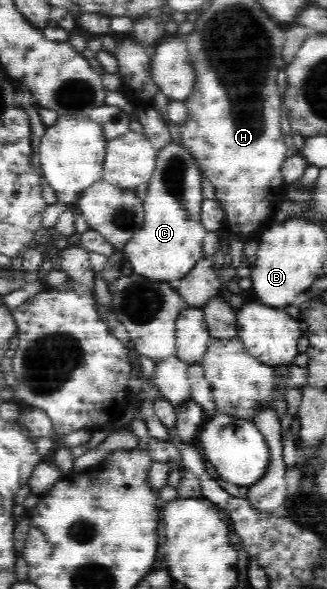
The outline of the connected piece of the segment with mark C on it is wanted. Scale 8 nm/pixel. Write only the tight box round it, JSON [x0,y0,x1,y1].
[124,143,209,284]

